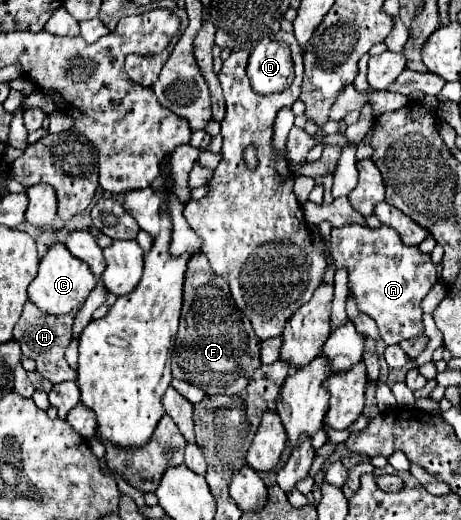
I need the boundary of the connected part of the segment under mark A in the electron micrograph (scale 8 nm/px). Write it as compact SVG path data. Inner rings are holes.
M344 225L332 229L330 255L336 267L346 267L350 275L350 291L354 293L360 311L370 315L386 345L396 345L424 333L420 301L438 281L436 265L428 253L400 241L400 235L390 227L370 229L362 225Z

